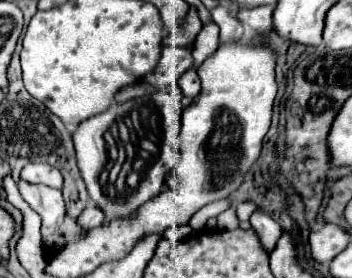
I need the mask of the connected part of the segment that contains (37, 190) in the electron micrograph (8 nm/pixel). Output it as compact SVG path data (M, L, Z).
M19 177L17 181L21 197L29 203L33 211L37 211L43 219L43 247L45 253L51 253L51 249L61 249L71 241L71 237L83 237L83 231L75 219L67 217L65 203L59 189L47 187L47 185L31 185L25 179Z

